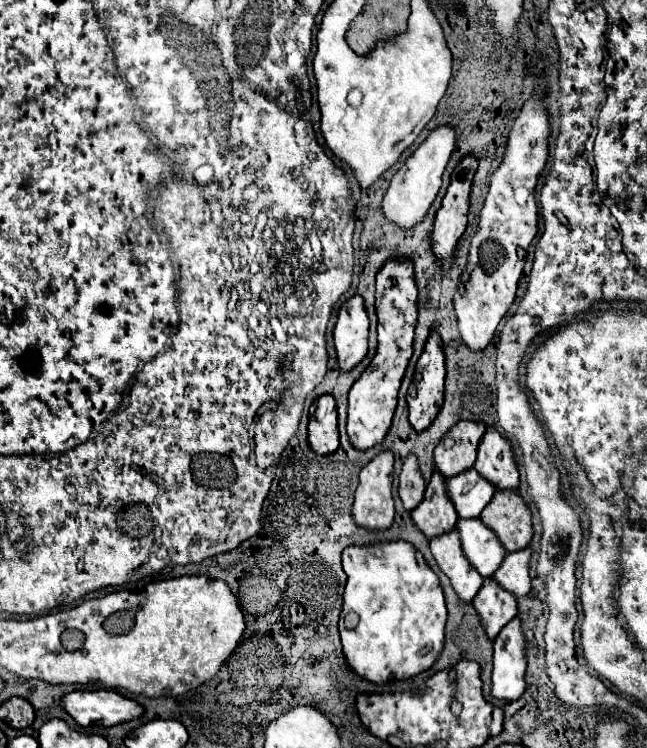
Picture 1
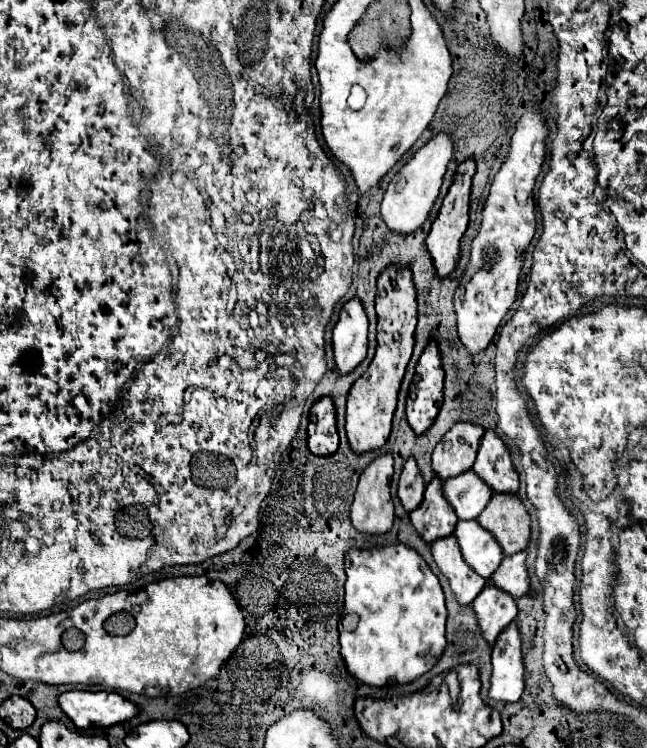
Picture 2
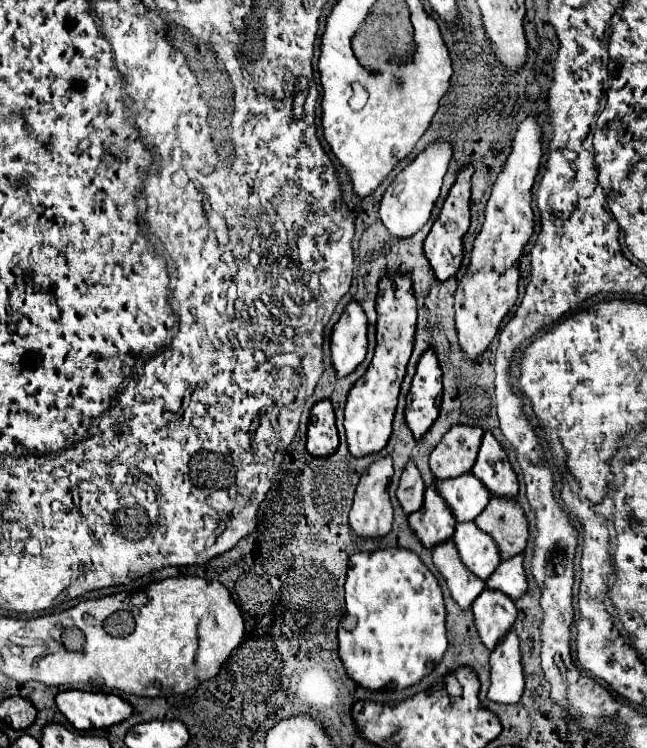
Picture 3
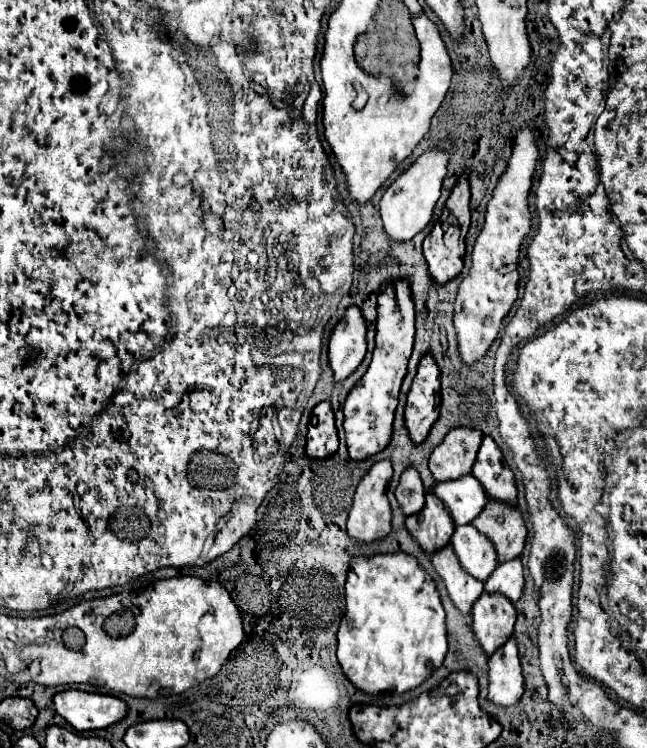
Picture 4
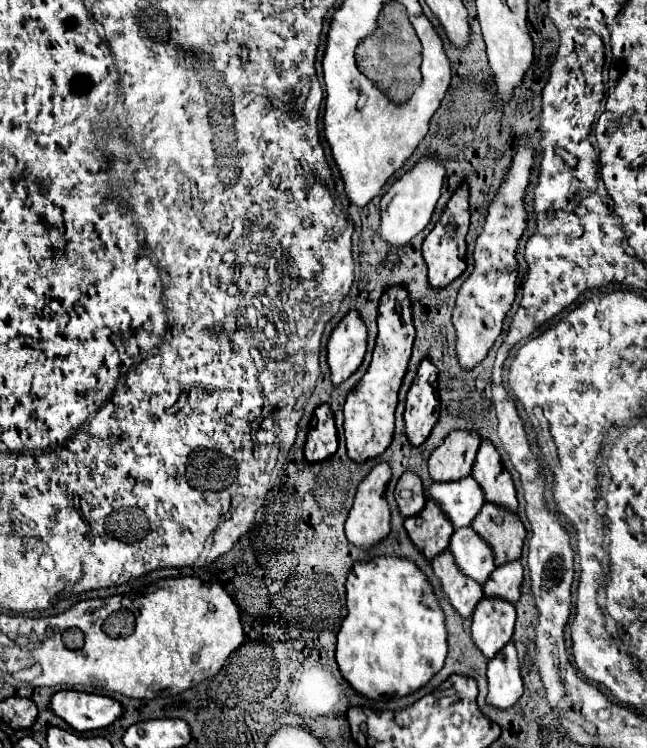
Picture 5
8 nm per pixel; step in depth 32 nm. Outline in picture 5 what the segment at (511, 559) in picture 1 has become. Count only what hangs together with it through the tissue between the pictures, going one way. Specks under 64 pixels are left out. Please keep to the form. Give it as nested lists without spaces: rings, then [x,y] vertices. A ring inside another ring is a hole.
[[[520,560],[508,562],[498,566],[484,584],[486,598],[502,598],[510,604],[516,604],[520,598],[520,584],[522,584],[522,564]]]

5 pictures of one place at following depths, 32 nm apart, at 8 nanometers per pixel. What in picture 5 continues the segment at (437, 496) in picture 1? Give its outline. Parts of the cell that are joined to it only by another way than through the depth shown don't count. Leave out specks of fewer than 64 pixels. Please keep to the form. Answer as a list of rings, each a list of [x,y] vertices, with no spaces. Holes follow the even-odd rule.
[[[426,504],[418,516],[406,518],[404,528],[412,544],[424,554],[428,562],[448,548],[448,540],[454,532],[452,524],[440,516],[440,508],[432,508],[432,504]]]

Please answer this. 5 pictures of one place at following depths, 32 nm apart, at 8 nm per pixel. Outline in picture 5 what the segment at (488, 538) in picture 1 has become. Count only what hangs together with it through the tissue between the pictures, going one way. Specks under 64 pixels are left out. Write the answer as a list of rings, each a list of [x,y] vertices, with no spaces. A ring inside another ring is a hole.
[[[470,526],[454,530],[448,550],[452,552],[460,572],[478,584],[484,584],[496,568],[490,546]]]

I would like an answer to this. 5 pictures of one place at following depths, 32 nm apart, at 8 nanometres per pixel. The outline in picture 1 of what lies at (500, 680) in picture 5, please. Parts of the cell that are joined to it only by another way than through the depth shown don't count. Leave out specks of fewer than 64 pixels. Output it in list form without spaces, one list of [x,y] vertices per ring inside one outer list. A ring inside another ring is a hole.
[[[514,618],[510,624],[502,628],[502,632],[494,640],[494,670],[492,670],[492,696],[500,700],[514,702],[524,692],[524,672],[526,672],[526,660],[524,660],[524,636],[520,632],[520,620]]]

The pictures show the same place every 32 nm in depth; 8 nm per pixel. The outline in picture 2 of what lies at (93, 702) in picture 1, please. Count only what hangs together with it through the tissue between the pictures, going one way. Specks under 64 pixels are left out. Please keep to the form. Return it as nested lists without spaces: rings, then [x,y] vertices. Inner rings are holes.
[[[64,692],[58,696],[62,712],[76,728],[114,726],[136,716],[138,708],[116,692]]]

